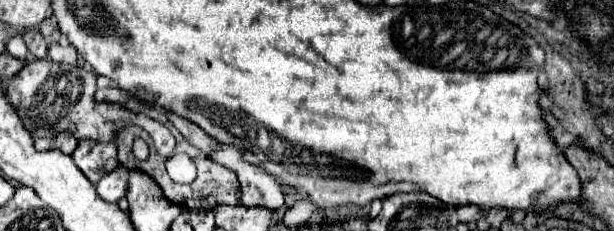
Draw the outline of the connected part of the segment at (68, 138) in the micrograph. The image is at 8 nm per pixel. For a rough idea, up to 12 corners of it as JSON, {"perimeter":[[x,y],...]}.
{"perimeter":[[66,132],[56,136],[54,148],[72,154],[78,140]]}

